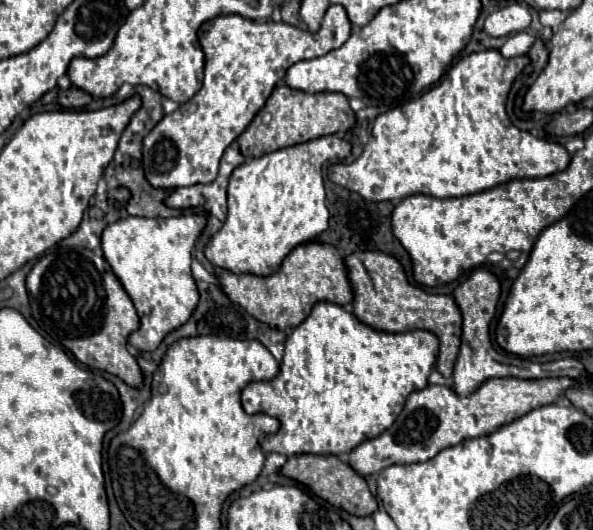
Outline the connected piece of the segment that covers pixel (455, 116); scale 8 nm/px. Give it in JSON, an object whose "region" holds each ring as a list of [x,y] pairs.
{"region":[[[489,49],[460,58],[442,82],[432,86],[420,98],[392,108],[380,114],[372,128],[372,138],[364,146],[364,152],[352,163],[328,168],[328,178],[352,192],[358,192],[366,200],[402,200],[412,194],[430,194],[436,198],[476,194],[514,178],[544,178],[562,172],[570,164],[570,156],[564,146],[534,138],[530,132],[518,130],[506,114],[506,96],[514,78],[530,63],[527,55],[506,60],[498,50]]]}

